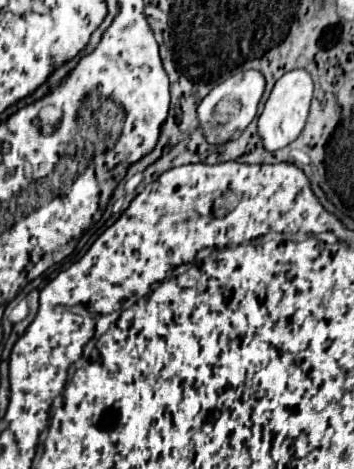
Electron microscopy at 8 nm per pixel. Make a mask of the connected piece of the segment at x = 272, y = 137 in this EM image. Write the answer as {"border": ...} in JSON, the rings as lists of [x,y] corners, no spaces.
{"border":[[[292,70],[276,82],[276,86],[274,86],[274,90],[266,102],[266,108],[258,120],[258,134],[262,136],[266,150],[284,148],[284,144],[290,144],[292,140],[298,138],[298,134],[304,128],[306,116],[308,116],[312,90],[314,90],[312,76],[306,70]]]}

